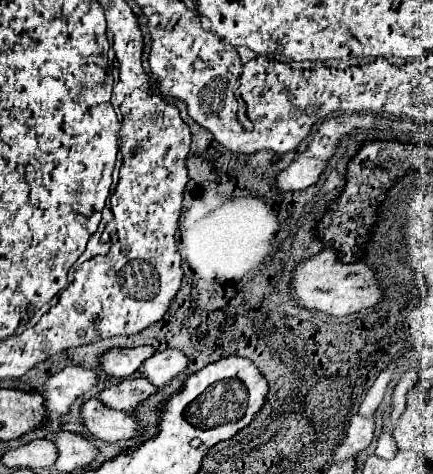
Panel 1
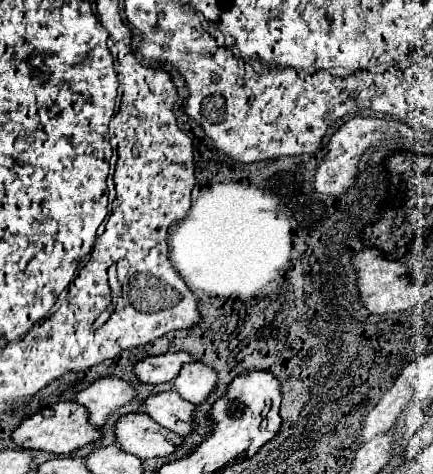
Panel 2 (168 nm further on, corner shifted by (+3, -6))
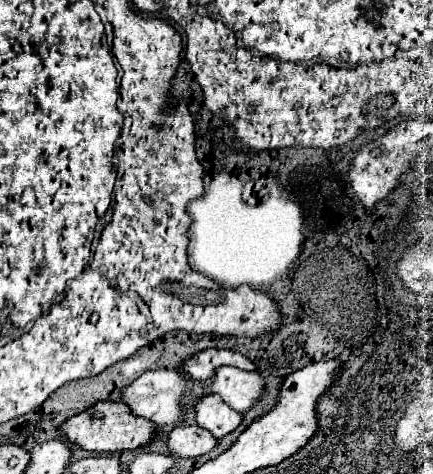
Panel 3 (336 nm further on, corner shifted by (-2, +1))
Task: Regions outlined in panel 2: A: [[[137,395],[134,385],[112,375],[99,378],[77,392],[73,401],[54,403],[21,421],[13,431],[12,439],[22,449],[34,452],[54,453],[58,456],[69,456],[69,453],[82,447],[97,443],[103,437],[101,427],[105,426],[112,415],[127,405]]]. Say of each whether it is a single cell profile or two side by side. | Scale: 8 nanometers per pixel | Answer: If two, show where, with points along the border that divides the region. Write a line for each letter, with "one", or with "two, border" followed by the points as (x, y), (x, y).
A: two, border (73, 401), (78, 402), (88, 413), (88, 418), (100, 427)

